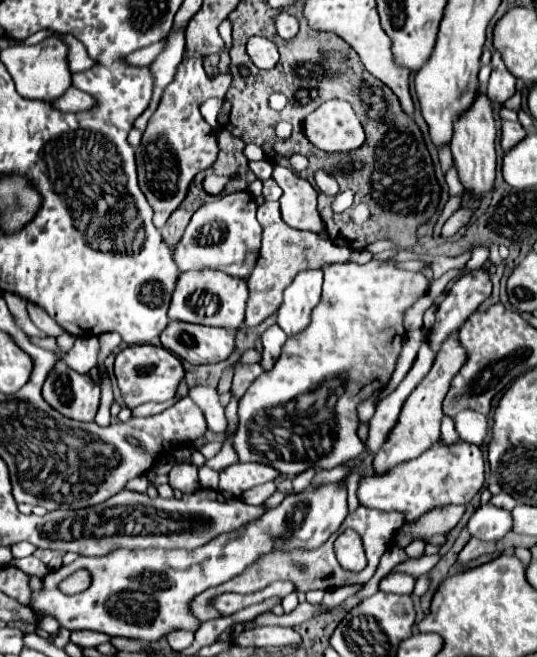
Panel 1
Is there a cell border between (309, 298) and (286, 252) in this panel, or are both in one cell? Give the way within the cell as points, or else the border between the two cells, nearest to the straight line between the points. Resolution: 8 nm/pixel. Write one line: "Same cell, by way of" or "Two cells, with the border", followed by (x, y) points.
Two cells, with the border (276, 315), (283, 303), (284, 291), (292, 284), (292, 281), (299, 272), (322, 270)

